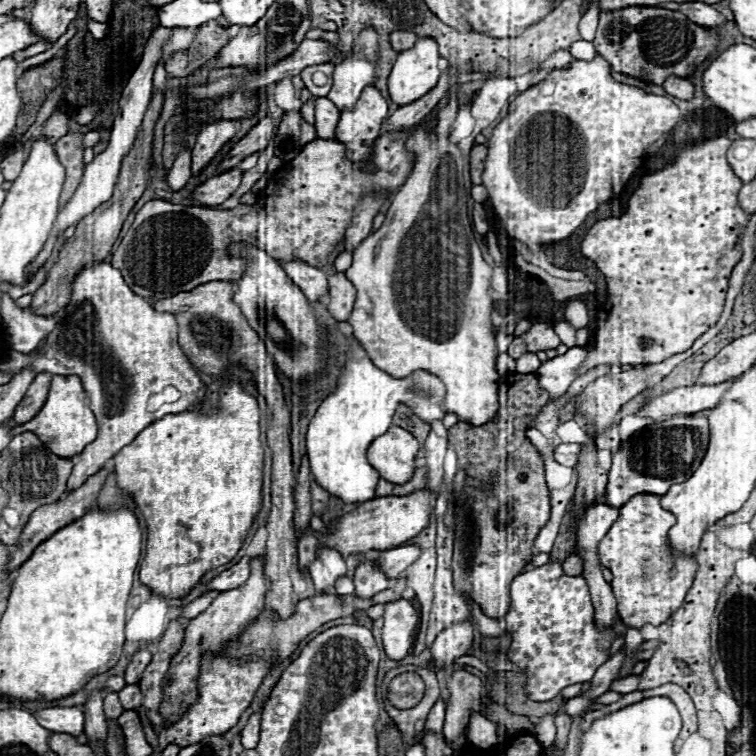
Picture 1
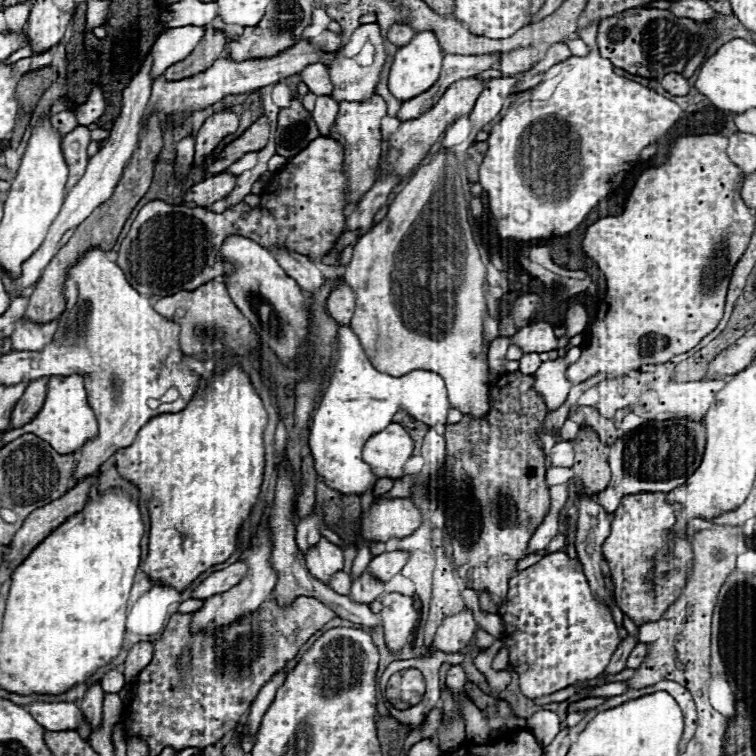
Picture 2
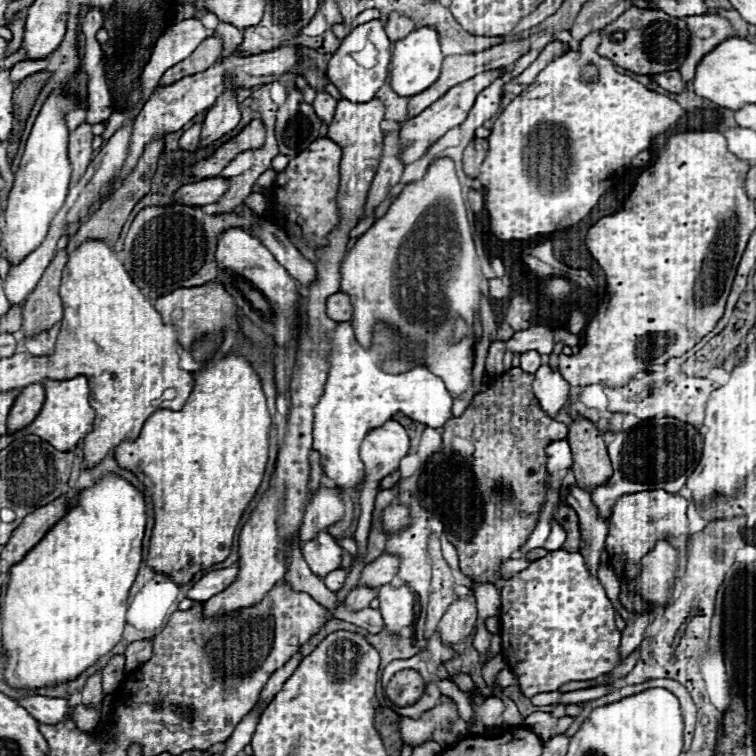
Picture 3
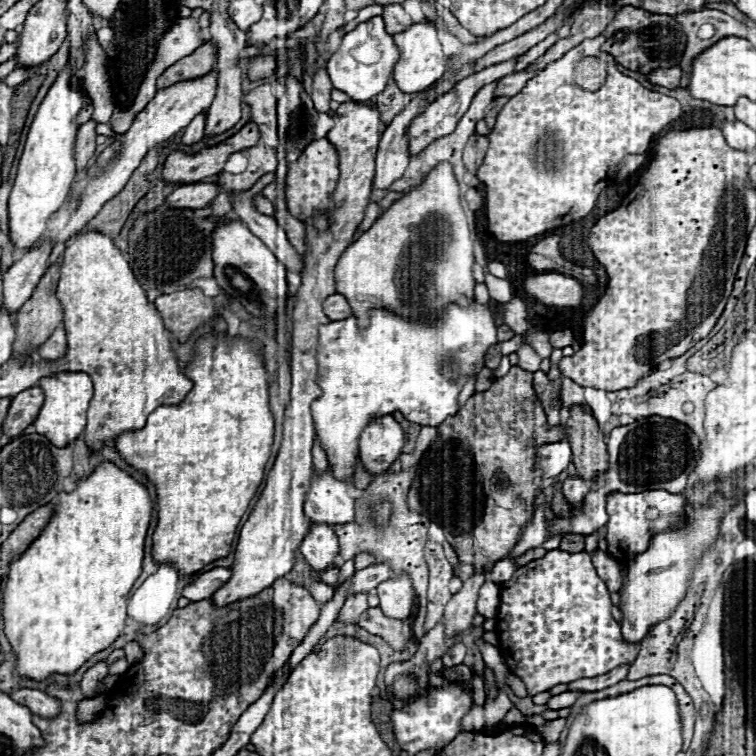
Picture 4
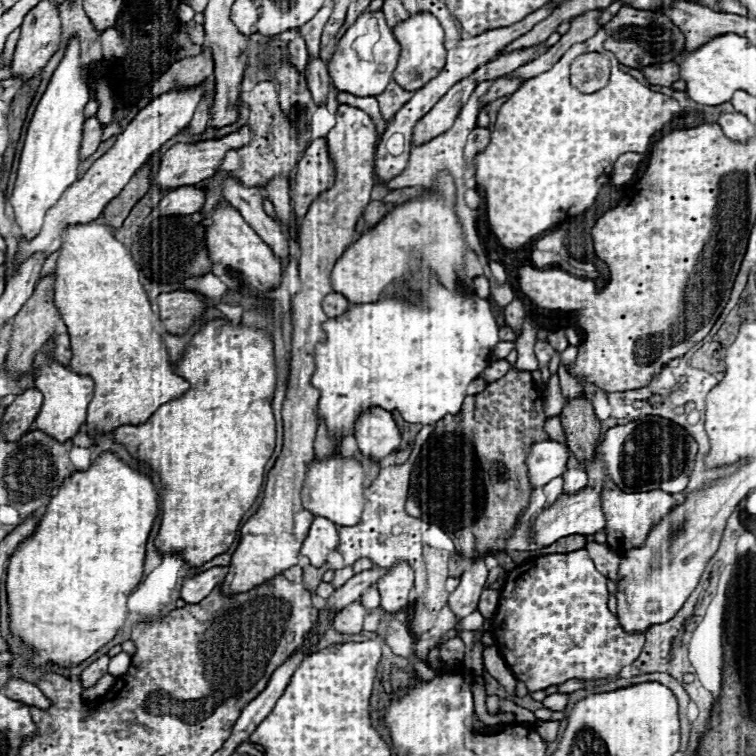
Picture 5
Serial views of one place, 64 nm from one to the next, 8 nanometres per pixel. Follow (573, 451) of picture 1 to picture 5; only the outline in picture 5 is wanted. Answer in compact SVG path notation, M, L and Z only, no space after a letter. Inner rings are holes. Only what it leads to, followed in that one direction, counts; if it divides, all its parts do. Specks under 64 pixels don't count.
M552 440L532 444L528 452L528 476L532 486L542 488L552 478L558 478L566 470L566 462L570 458L568 446Z

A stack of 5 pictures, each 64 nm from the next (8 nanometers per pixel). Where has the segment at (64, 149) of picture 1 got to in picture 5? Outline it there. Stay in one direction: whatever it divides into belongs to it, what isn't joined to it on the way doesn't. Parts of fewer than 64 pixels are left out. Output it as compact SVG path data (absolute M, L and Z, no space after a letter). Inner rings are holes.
M88 118L84 122L82 130L82 142L80 142L80 162L84 162L88 156L92 156L100 144L102 136L102 124L96 118Z

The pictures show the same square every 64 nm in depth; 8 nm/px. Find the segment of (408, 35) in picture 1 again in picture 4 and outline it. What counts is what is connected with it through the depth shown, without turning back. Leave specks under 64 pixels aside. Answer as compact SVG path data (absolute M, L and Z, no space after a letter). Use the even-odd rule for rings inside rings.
M398 4L386 6L382 18L384 18L384 24L386 24L388 34L392 34L392 36L398 34L400 30L408 30L408 26L412 26L410 16L408 16L408 14L402 10L402 6L398 6Z

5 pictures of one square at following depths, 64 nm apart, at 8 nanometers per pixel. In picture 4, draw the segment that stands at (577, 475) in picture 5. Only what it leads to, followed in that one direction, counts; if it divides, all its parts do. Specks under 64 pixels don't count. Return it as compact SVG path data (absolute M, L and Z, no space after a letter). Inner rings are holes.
M578 476L566 478L564 484L562 484L562 494L564 494L564 498L566 498L572 506L582 506L588 490L590 490L588 482L584 482L584 480L578 478Z

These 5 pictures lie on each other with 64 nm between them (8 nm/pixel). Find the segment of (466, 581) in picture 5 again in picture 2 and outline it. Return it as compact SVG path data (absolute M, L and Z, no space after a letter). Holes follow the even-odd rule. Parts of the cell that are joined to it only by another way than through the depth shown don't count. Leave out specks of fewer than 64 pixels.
M464 610L442 622L434 638L434 648L444 654L462 652L474 638L474 632L476 632L476 622L472 618L472 612Z

